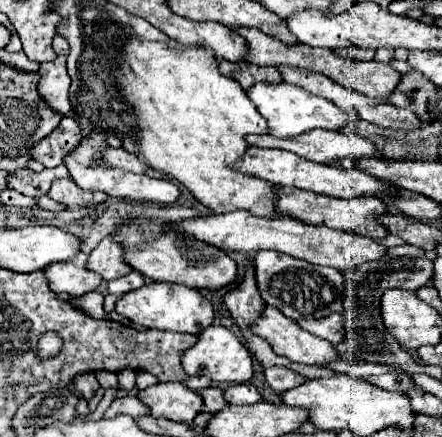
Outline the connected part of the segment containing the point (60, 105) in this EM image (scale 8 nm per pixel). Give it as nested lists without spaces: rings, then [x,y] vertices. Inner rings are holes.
[[[55,36],[53,38],[53,50],[59,54],[53,62],[43,62],[39,68],[41,74],[41,82],[37,86],[39,94],[47,100],[47,104],[57,110],[59,114],[65,114],[71,110],[69,104],[69,74],[67,74],[67,54],[69,54],[69,42],[63,36]]]

